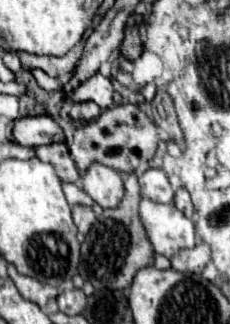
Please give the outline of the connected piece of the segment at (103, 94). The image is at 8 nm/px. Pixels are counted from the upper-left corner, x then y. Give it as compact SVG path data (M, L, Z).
M94 74L88 82L84 82L84 86L78 86L72 92L72 102L86 102L92 100L96 102L102 110L106 110L108 106L112 106L112 94L114 94L114 86L110 82L110 78L102 76L102 74Z

